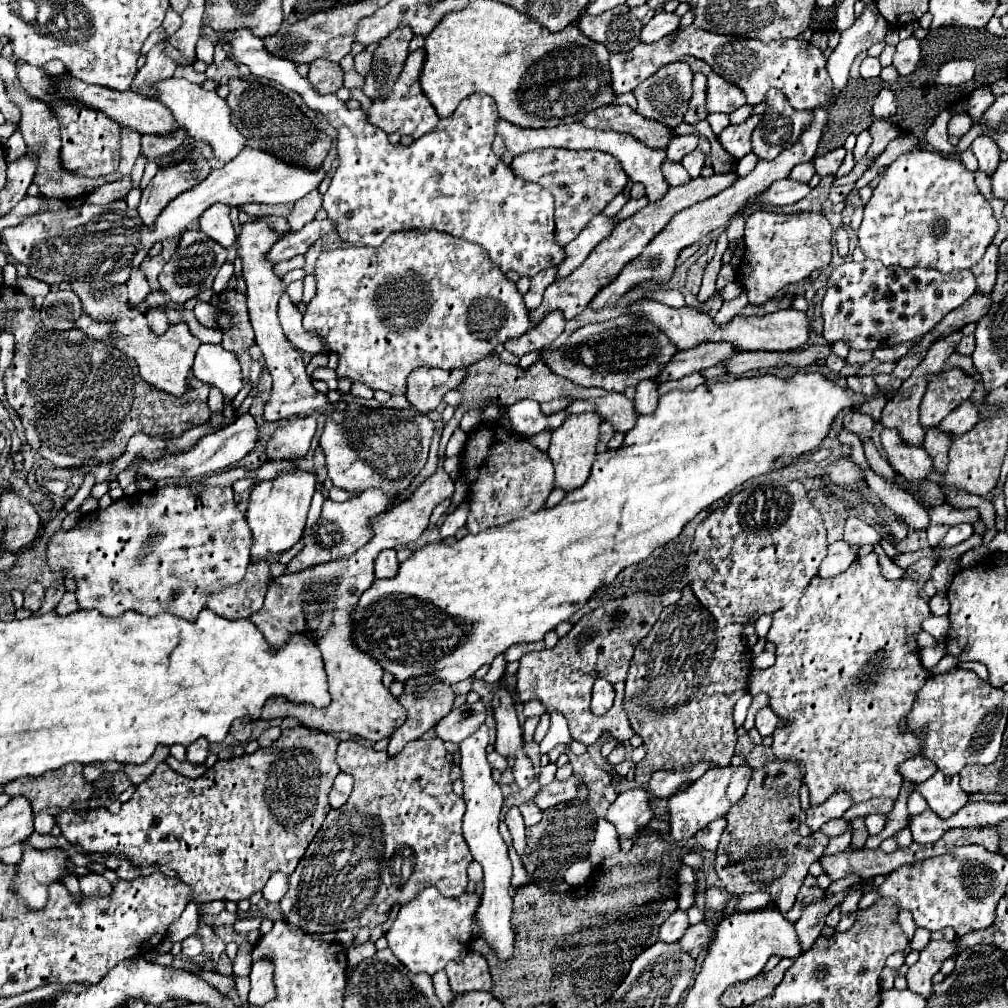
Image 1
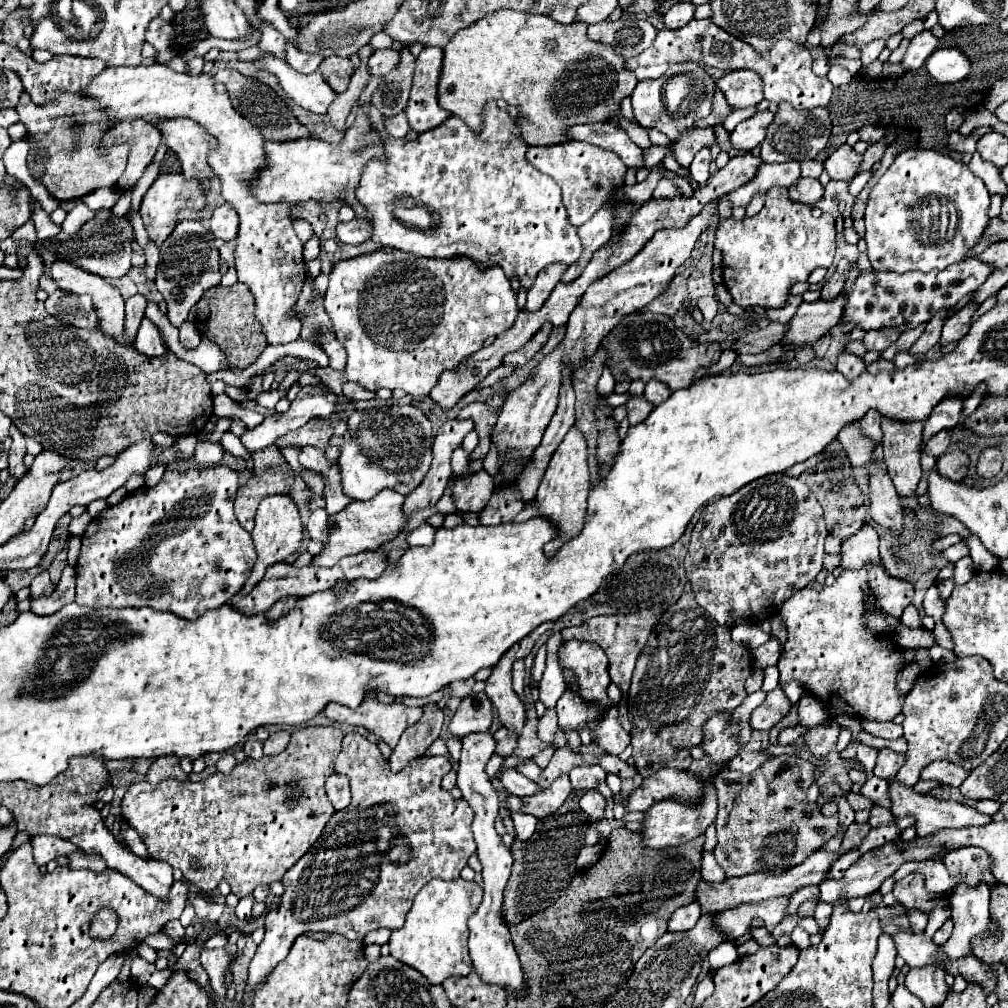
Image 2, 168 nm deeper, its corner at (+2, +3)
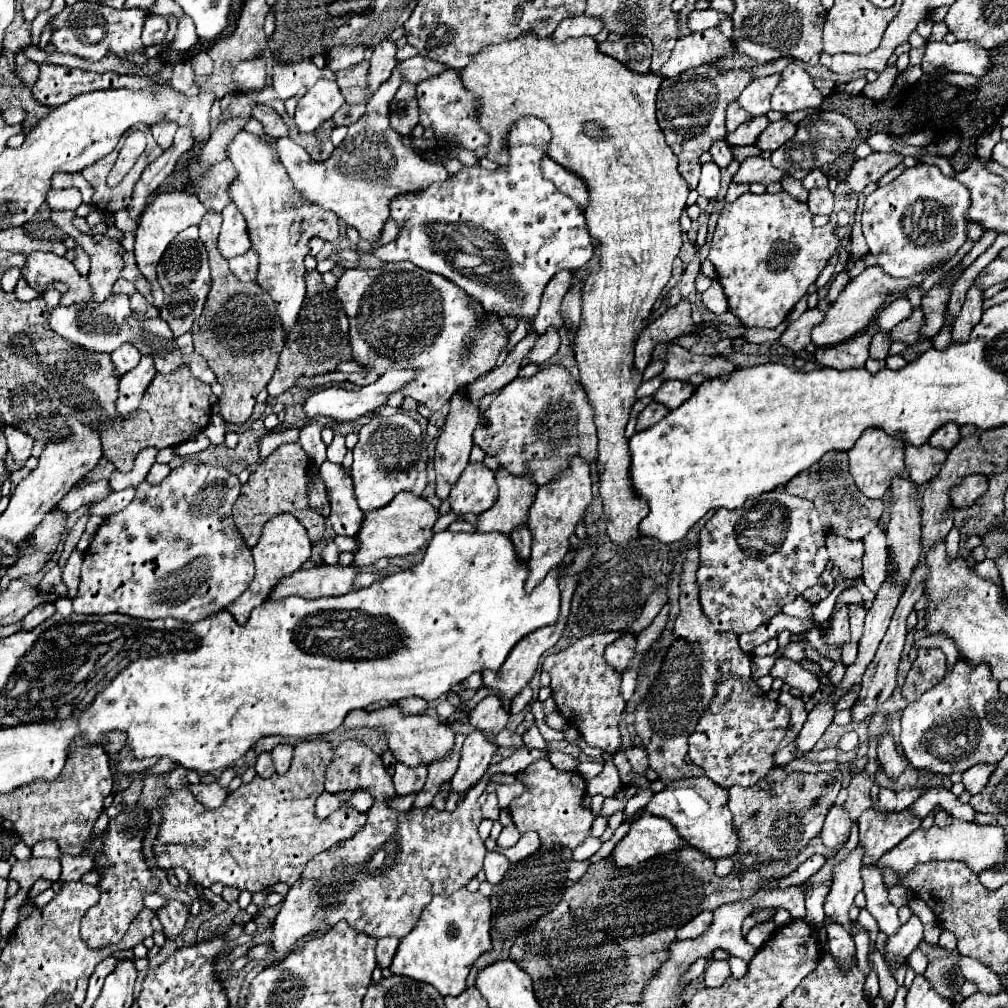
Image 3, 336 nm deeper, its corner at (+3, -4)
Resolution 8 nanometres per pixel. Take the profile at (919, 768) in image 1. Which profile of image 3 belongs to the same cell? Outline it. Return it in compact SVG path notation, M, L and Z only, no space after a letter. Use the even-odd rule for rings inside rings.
M977 763L975 767L967 769L963 773L963 785L967 791L981 793L985 789L985 783L989 783L989 775L993 775L993 771L997 769L997 765L987 765L987 763Z

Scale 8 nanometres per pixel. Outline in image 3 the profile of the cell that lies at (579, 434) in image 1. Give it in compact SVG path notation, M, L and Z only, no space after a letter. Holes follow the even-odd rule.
M575 457L571 465L561 471L561 475L539 487L535 503L529 509L529 521L527 527L533 535L531 543L531 557L529 557L529 579L525 581L525 587L533 589L545 575L557 567L557 563L563 561L565 553L569 551L569 537L575 533L575 525L581 521L585 515L585 509L591 503L591 475L589 475L589 465L581 459Z

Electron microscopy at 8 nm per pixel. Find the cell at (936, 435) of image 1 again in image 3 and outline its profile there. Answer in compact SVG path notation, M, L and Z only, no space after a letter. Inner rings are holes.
M969 475L969 477L961 479L961 485L951 489L951 501L953 501L953 507L963 509L963 507L971 507L985 493L987 493L987 477Z

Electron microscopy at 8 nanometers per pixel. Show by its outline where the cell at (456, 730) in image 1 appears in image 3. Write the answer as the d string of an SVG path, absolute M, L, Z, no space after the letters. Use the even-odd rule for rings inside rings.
M489 695L483 701L479 701L469 715L469 725L487 735L497 735L507 725L507 721L509 721L509 711L495 695Z

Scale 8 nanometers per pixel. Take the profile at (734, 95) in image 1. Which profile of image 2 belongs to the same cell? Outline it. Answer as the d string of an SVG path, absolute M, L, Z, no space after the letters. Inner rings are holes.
M750 70L728 72L716 80L716 86L724 92L728 104L734 110L754 106L762 100L762 80L756 72Z

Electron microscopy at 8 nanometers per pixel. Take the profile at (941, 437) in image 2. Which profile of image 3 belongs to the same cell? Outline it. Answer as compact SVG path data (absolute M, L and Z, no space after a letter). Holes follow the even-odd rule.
M907 447L905 449L905 465L911 481L921 487L923 483L937 477L941 465L945 463L947 453L937 447Z

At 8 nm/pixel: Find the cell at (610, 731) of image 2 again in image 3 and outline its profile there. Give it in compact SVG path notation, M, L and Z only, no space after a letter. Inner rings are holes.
M661 587L659 591L655 591L647 599L643 613L629 627L625 627L621 631L605 631L605 633L587 635L587 637L579 639L575 645L571 645L569 649L555 653L555 655L549 655L543 661L543 671L547 671L551 675L553 699L557 703L559 713L567 719L569 725L573 725L581 733L581 737L591 747L599 747L607 753L617 753L619 747L621 747L621 735L619 735L619 729L617 729L621 713L625 709L625 701L619 693L621 675L605 663L605 659L603 659L605 647L609 643L613 643L615 637L621 637L621 633L637 635L639 631L647 629L665 603L667 603L667 591L665 591L665 587Z

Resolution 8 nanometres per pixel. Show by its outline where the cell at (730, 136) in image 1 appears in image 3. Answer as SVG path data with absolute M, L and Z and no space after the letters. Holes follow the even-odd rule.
M787 119L775 121L775 123L771 123L761 133L761 137L757 139L757 147L763 149L763 151L775 151L777 147L781 147L783 143L787 143L795 135L795 129L797 129L797 125L793 125Z

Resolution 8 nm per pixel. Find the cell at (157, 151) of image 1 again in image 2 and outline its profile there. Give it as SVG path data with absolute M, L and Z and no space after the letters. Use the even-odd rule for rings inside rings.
M122 120L102 138L102 144L128 144L130 156L124 174L118 180L118 186L130 188L138 182L146 166L152 162L160 146L160 132L144 120Z

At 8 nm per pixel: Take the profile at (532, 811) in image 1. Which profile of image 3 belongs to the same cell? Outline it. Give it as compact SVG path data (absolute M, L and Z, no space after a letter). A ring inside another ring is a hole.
M527 831L527 835L525 835L525 833L521 835L521 839L517 841L517 845L505 849L505 857L507 857L511 863L517 863L517 861L523 861L523 859L527 859L529 855L533 855L537 849L539 849L539 837L537 837L537 833Z

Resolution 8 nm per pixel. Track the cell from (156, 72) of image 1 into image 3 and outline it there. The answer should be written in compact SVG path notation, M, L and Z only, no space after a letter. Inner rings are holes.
M149 15L143 27L143 45L155 45L161 43L161 39L167 33L167 21L161 15Z

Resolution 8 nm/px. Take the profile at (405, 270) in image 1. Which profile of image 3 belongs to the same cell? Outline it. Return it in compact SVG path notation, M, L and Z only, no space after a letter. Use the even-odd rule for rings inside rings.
M383 263L377 269L347 269L341 275L335 293L341 299L351 323L349 335L355 361L365 365L367 371L377 371L379 375L383 375L387 367L415 367L417 379L401 389L401 393L405 397L413 397L431 411L439 411L447 405L461 385L473 383L473 379L481 373L491 371L509 339L509 333L503 331L499 317L487 315L487 325L483 327L477 323L475 311L469 307L471 297L461 287L437 273L417 269L411 263Z

